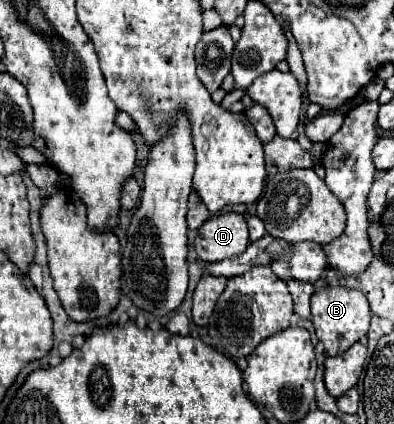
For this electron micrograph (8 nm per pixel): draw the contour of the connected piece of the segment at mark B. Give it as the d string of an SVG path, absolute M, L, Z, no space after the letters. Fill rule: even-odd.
M323 287L317 289L311 297L311 321L319 341L325 345L327 355L339 355L347 351L355 341L361 341L367 335L371 309L365 295L359 289L349 287Z

